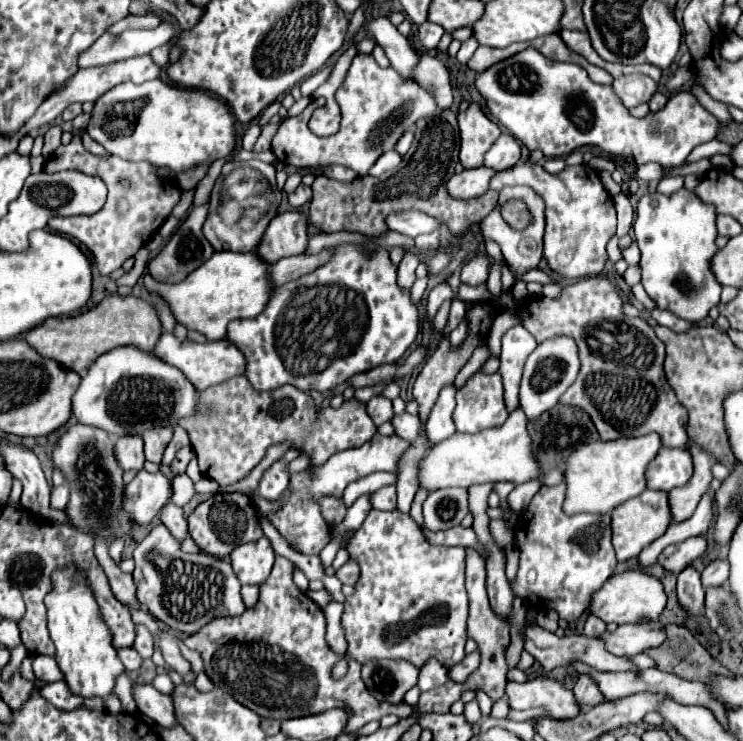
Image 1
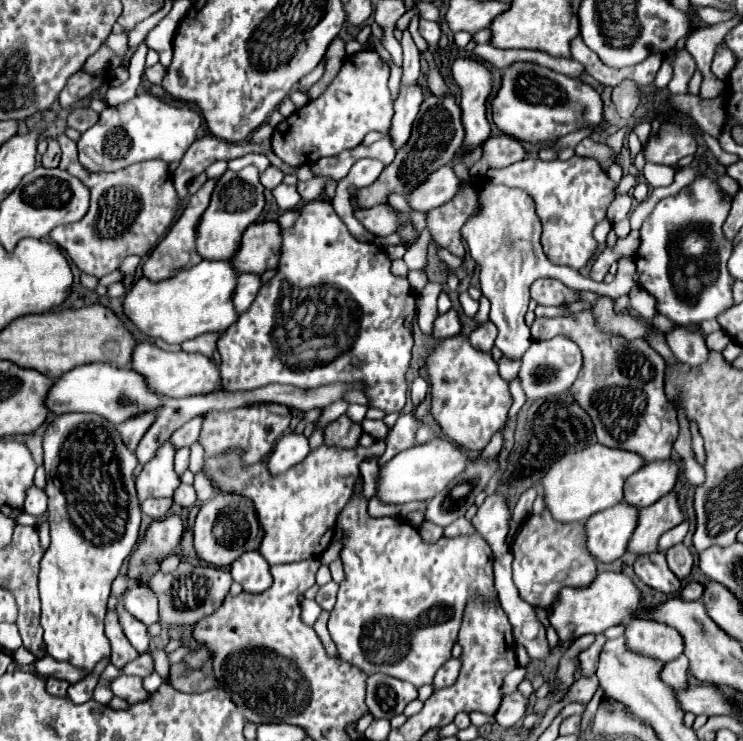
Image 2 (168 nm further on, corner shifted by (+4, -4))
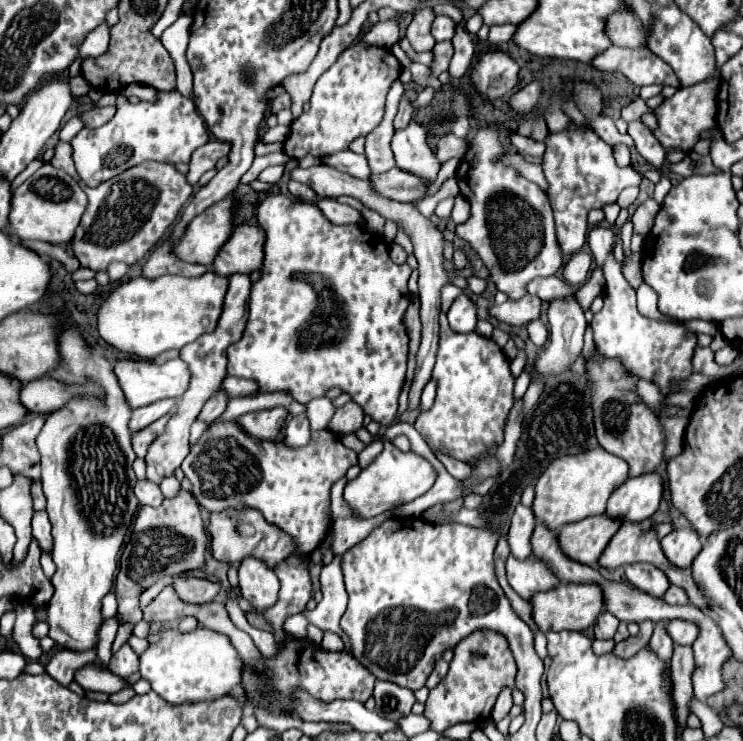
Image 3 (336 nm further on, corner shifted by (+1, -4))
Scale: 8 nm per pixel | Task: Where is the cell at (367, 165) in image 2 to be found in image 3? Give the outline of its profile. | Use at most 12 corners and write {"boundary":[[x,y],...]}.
{"boundary":[[351,150],[323,158],[355,178],[371,178],[365,154]]}

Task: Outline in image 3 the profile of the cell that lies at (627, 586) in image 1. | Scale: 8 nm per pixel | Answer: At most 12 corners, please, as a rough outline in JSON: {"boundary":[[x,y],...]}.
{"boundary":[[599,584],[531,598],[541,632],[585,632],[605,612]]}

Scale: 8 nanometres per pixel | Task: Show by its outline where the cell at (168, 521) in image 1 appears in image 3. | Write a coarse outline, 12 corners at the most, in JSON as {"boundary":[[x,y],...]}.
{"boundary":[[139,480],[135,496],[143,506],[159,506],[165,496],[157,484]]}

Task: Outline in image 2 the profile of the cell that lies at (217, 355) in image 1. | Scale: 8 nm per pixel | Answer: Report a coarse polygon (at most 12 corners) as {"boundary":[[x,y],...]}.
{"boundary":[[134,348],[130,368],[164,398],[220,388],[210,358]]}

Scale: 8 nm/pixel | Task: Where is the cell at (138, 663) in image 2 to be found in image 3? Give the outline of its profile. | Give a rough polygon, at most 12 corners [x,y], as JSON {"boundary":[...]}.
{"boundary":[[161,630],[139,674],[171,704],[215,700],[241,682],[229,638]]}

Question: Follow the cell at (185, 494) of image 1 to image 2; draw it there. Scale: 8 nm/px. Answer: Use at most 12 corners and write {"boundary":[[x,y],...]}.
{"boundary":[[178,448],[176,472],[178,476],[188,468],[190,448]]}

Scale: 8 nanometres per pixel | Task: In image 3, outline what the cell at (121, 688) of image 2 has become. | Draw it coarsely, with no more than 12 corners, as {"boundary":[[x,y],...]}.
{"boundary":[[97,664],[75,672],[83,690],[115,694],[131,688],[121,678]]}

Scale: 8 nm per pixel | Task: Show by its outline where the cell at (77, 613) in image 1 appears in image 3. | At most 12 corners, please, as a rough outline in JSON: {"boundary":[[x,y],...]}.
{"boundary":[[71,324],[49,376],[105,404],[49,414],[37,448],[53,526],[49,638],[99,644],[133,524],[117,376]]}

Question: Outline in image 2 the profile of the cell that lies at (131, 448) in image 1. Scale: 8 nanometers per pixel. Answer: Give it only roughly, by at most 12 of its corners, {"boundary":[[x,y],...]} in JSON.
{"boundary":[[156,412],[118,424],[124,444],[134,450],[154,420]]}

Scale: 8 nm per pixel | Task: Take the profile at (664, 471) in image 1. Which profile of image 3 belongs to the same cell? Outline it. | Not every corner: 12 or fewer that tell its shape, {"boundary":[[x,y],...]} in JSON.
{"boundary":[[647,472],[623,482],[607,514],[623,522],[651,518],[663,478]]}

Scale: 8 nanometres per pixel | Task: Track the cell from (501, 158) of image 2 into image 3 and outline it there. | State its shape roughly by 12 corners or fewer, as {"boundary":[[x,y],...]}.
{"boundary":[[521,134],[509,136],[517,152],[529,160],[539,160],[545,152],[543,142]]}

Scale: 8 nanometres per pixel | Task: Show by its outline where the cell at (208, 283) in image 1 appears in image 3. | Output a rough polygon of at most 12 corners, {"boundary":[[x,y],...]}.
{"boundary":[[131,278],[101,338],[153,360],[213,332],[229,280]]}

